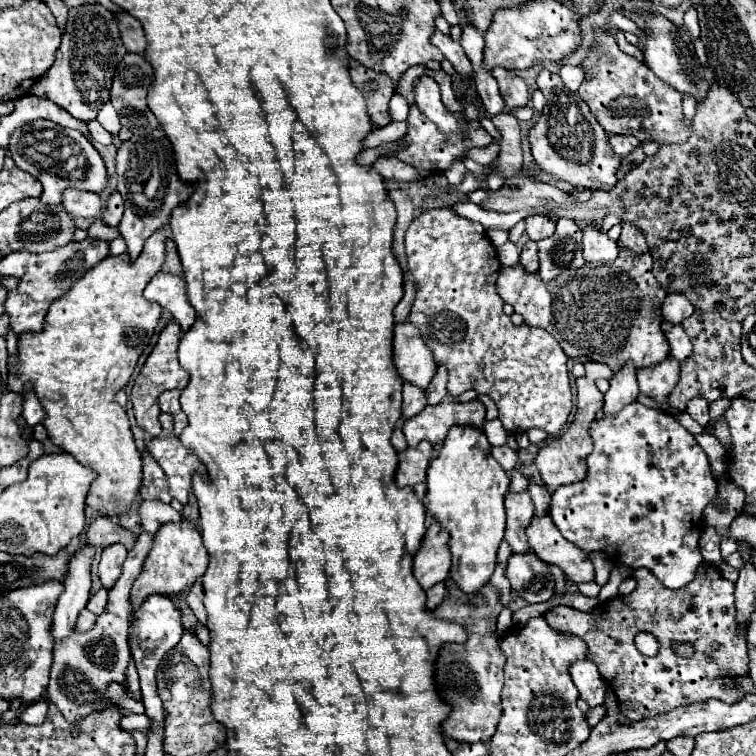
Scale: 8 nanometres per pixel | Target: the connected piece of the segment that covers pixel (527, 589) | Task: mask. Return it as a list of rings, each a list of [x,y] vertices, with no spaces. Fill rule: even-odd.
[[[512,555],[508,559],[506,577],[514,591],[528,603],[548,601],[554,593],[554,579],[546,563],[530,555]]]

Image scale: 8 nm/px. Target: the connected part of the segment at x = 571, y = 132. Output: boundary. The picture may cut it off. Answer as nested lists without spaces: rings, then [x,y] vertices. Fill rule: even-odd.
[[[546,67],[538,75],[538,87],[546,97],[546,107],[528,133],[536,165],[550,177],[566,181],[576,189],[612,189],[618,181],[616,171],[622,159],[612,151],[608,135],[588,105],[580,99],[578,93],[568,91],[560,77],[556,77]]]

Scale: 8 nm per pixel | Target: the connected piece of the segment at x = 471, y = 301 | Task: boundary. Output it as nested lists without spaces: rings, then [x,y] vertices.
[[[454,207],[430,209],[430,211],[418,215],[412,221],[412,225],[408,227],[408,231],[406,231],[406,255],[408,255],[408,267],[410,267],[410,273],[414,277],[414,285],[416,285],[416,297],[414,297],[414,305],[412,305],[412,311],[408,315],[408,321],[420,329],[420,335],[422,335],[426,347],[432,351],[432,355],[438,357],[438,359],[444,359],[444,361],[438,361],[438,363],[448,369],[448,387],[446,387],[448,395],[458,397],[460,393],[464,393],[468,389],[474,389],[480,395],[488,395],[498,405],[498,419],[502,421],[504,429],[510,435],[520,435],[520,433],[526,433],[528,429],[544,429],[548,435],[556,435],[564,427],[564,423],[568,421],[568,415],[572,411],[572,391],[570,391],[570,379],[568,379],[568,369],[566,369],[566,359],[568,357],[550,333],[546,333],[544,329],[528,327],[528,325],[516,327],[516,325],[512,325],[510,317],[502,313],[502,299],[496,291],[496,277],[500,273],[500,261],[498,261],[496,249],[492,247],[492,243],[488,243],[486,229],[476,221],[460,217],[454,211]]]

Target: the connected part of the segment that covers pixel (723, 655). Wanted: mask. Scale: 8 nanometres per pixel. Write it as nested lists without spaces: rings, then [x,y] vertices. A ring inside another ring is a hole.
[[[702,561],[696,579],[678,591],[664,587],[664,583],[660,583],[660,579],[656,579],[648,569],[636,569],[634,575],[638,585],[630,595],[600,603],[588,613],[566,605],[552,607],[544,613],[554,629],[574,633],[586,641],[590,649],[588,659],[596,663],[600,675],[614,689],[620,711],[626,719],[648,719],[648,715],[662,715],[676,707],[706,703],[712,697],[724,703],[734,703],[744,691],[754,691],[750,679],[746,679],[746,631],[738,633],[734,583],[724,579],[716,565]],[[640,631],[648,631],[662,641],[656,657],[640,655],[636,649],[634,637]],[[674,641],[692,643],[696,651],[694,657],[678,657],[672,651]],[[722,675],[734,677],[734,689],[724,689],[720,685]]]

